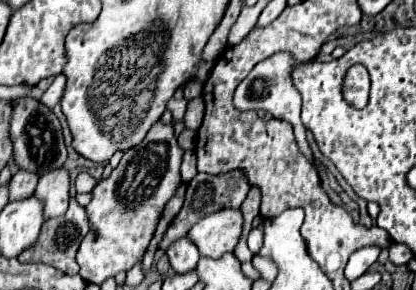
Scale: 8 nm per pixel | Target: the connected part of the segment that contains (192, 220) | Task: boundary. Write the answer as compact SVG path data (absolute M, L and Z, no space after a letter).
M239 169L235 171L229 171L229 173L223 173L223 175L209 175L209 173L197 173L189 185L187 185L187 193L185 193L185 203L183 203L183 209L179 211L179 215L175 217L175 221L169 225L163 241L161 241L161 249L167 249L171 243L179 241L181 237L187 235L187 231L197 223L201 221L205 215L211 215L219 209L225 209L225 207L231 207L231 209L239 209L241 203L245 201L247 193L249 193L249 181L247 181L247 175Z

